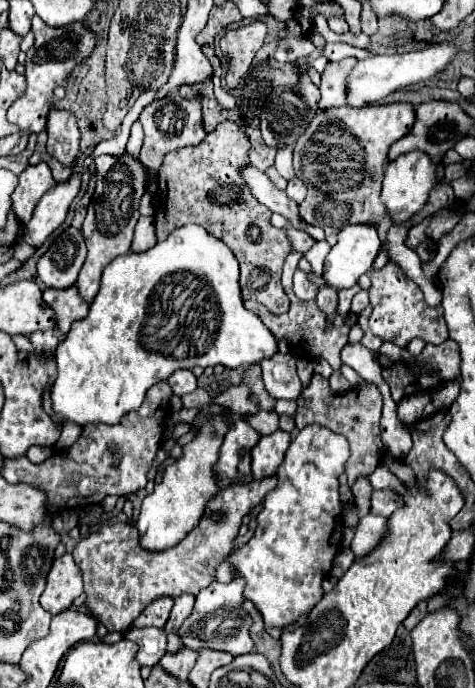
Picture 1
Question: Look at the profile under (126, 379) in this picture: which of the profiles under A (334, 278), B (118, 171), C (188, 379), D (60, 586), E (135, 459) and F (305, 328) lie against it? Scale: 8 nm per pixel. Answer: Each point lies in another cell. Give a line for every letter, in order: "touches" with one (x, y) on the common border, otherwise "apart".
A: apart
B: touches (102, 273)
C: touches (177, 370)
D: apart
E: touches (127, 412)
F: touches (261, 321)

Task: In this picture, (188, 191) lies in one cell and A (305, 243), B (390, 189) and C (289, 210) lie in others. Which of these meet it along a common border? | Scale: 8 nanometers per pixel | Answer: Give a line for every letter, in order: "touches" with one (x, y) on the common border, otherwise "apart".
A: touches (288, 239)
B: apart
C: touches (250, 189)

